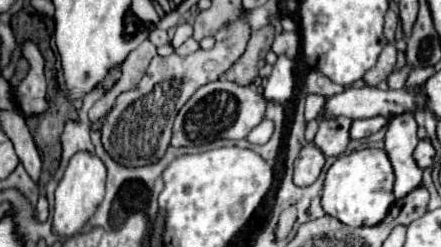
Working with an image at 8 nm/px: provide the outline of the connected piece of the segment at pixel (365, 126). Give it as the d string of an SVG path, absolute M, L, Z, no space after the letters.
M370 117L370 119L356 119L350 127L350 137L352 139L362 139L368 137L372 133L376 133L378 129L382 129L388 123L386 117Z

